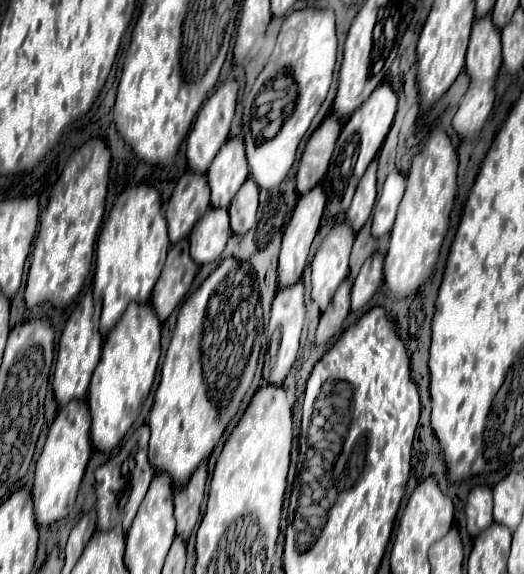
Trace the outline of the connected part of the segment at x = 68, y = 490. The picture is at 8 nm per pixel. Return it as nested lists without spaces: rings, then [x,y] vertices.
[[[71,401],[71,405],[65,405],[59,409],[43,453],[37,461],[37,471],[35,471],[35,483],[33,483],[33,503],[35,503],[35,517],[41,527],[47,527],[63,517],[67,517],[77,499],[77,491],[81,485],[81,479],[85,475],[85,467],[91,457],[91,441],[89,441],[89,409],[85,401]]]

